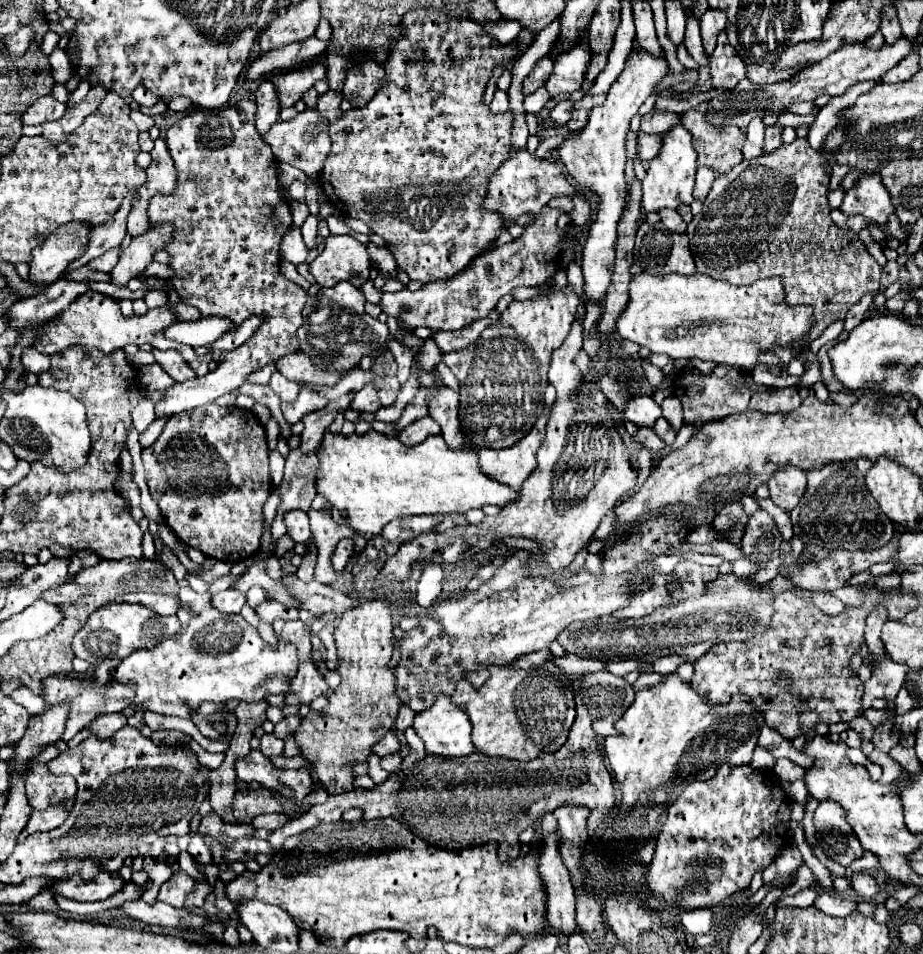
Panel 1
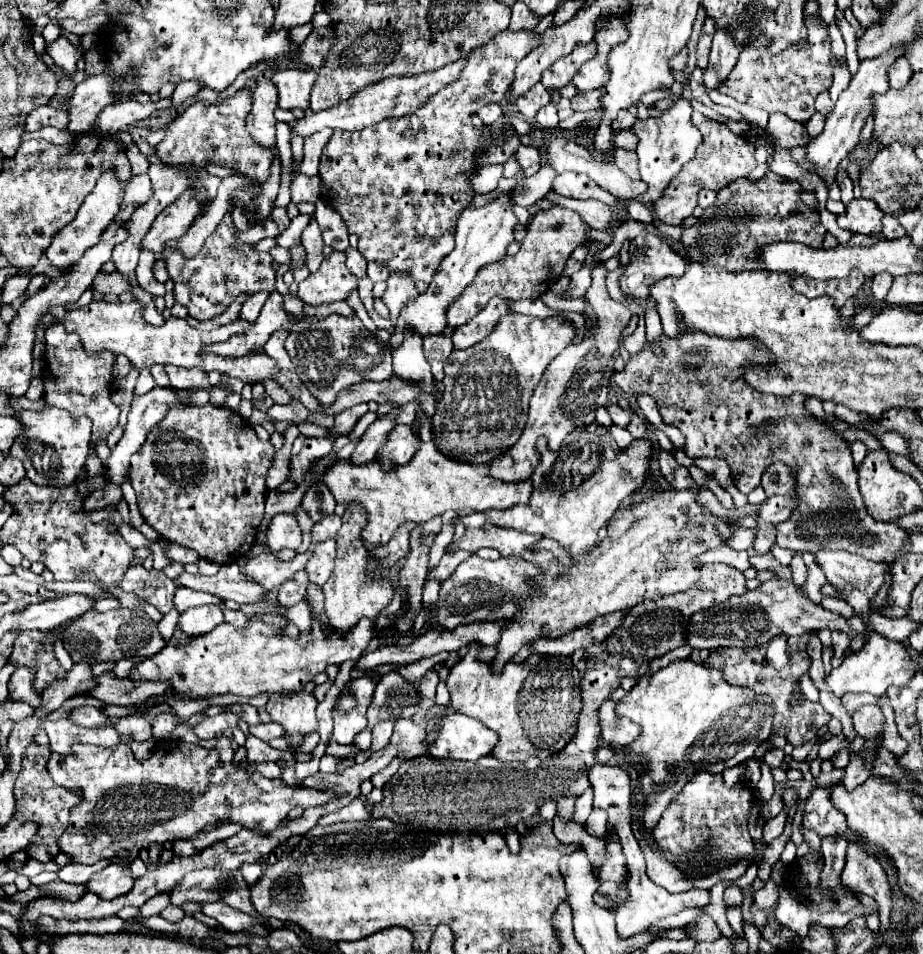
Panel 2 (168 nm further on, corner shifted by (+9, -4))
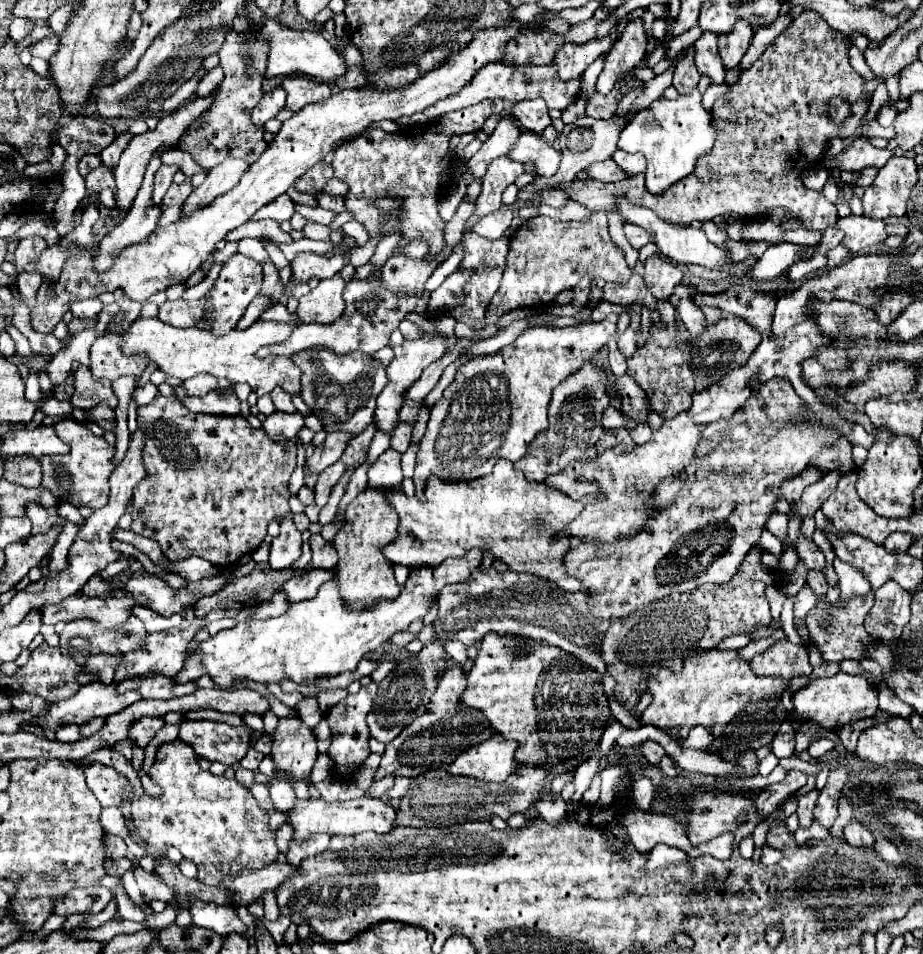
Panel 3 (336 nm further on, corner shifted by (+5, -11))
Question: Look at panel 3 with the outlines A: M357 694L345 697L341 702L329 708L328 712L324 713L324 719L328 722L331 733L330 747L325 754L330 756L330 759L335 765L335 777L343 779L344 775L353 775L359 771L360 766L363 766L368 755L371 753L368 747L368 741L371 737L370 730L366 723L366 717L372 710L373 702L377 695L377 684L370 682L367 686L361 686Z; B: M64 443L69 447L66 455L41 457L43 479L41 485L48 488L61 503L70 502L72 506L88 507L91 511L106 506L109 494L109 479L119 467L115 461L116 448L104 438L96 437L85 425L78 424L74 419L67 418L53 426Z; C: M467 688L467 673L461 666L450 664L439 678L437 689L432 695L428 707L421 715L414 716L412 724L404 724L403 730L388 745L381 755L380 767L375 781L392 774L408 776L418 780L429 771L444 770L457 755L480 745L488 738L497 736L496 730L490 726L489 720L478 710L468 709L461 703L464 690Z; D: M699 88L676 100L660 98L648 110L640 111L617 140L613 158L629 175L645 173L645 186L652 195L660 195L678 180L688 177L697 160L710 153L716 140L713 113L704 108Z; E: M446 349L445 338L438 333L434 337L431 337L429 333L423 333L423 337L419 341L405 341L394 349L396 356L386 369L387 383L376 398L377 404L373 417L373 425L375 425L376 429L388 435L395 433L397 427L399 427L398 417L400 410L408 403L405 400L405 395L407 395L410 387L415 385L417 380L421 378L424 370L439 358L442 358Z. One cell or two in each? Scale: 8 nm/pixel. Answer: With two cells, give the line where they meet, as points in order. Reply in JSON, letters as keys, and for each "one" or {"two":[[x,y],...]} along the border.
{"A":"one","B":"one","C":"one","D":{"two":[[617,149],[639,152],[645,159],[645,172]]},"E":"one"}

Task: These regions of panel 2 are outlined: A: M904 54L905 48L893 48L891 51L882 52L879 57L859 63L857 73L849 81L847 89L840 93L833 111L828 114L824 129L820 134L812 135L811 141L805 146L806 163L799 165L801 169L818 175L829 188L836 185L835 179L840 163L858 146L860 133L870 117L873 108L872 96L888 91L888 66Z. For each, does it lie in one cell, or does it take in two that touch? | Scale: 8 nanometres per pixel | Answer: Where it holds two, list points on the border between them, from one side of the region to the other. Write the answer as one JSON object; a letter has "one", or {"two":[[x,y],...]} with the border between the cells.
{"A":"one"}

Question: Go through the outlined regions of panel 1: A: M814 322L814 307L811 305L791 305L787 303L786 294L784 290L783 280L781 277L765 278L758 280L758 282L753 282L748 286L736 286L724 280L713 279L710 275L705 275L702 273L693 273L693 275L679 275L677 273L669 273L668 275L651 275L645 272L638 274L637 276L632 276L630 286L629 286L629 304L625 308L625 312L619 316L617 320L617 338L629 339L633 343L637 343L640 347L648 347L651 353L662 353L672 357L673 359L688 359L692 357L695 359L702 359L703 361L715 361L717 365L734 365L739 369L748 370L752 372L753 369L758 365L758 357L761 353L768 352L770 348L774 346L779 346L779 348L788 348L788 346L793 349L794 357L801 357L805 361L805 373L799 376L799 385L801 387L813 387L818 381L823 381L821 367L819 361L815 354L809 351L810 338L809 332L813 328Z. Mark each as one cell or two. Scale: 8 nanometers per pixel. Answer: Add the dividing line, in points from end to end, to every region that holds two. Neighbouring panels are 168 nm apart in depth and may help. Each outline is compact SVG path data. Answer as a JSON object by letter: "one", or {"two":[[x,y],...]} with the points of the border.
{"A":"one"}

